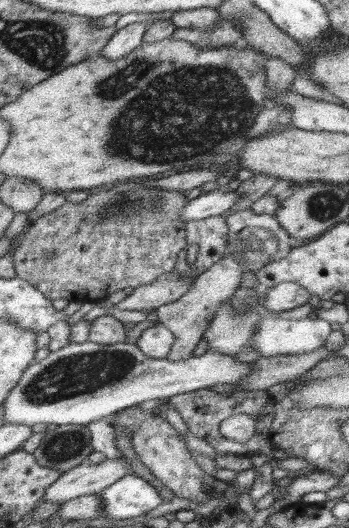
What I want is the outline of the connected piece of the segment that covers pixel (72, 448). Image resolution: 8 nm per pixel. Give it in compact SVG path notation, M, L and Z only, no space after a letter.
M67 424L56 426L55 429L46 429L45 436L40 441L37 450L32 453L35 461L47 469L67 472L69 469L88 461L88 456L93 452L91 447L92 437L86 426Z

